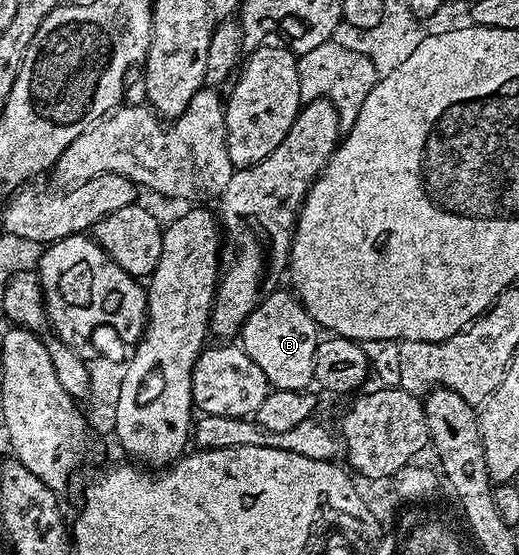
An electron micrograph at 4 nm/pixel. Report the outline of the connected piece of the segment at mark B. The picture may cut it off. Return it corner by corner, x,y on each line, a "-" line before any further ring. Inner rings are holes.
279,290
264,298
264,302
260,302
260,306
256,306
252,314
248,314
240,333
240,347
246,351
248,358
252,358
252,362
256,362
256,366
260,366
260,370
264,370
264,378
268,378
271,386
280,390
305,392
314,384
316,346
319,339
320,329
302,305
302,301
293,291

